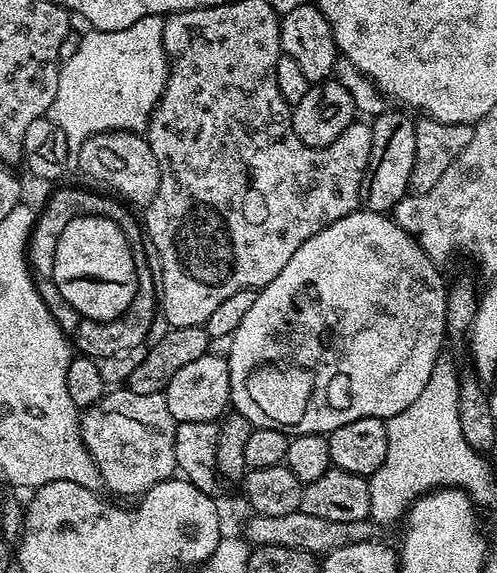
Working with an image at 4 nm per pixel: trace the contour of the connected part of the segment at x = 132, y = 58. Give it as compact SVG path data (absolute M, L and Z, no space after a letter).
M162 16L142 17L137 23L121 31L84 32L79 39L77 55L66 58L59 66L57 95L51 104L51 121L65 131L72 146L82 146L95 133L105 133L112 129L123 129L126 133L146 130L151 122L151 113L157 107L167 86L169 62L163 46Z

